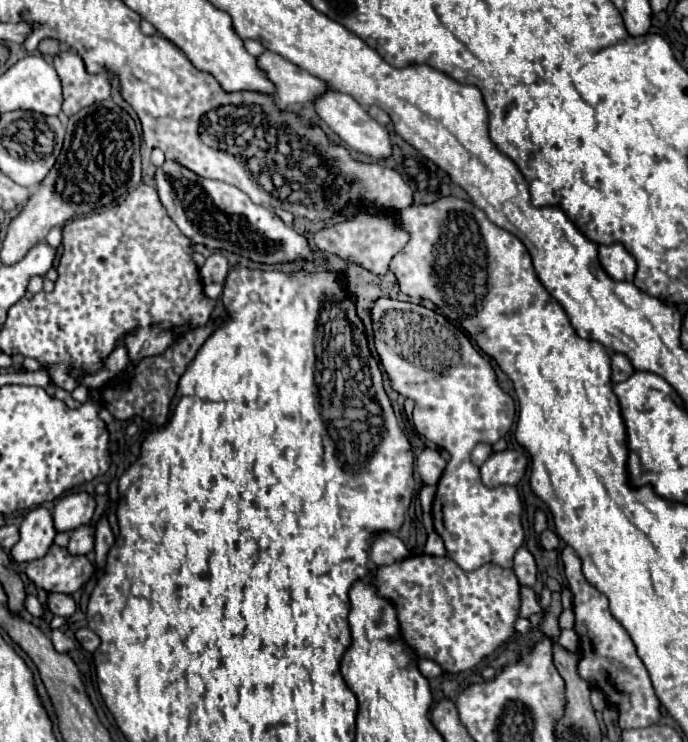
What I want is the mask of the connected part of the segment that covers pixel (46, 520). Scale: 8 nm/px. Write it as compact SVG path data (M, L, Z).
M38 506L26 514L26 518L20 524L20 540L10 550L12 558L16 562L30 562L36 558L42 558L50 544L54 542L56 528L52 512L44 506Z

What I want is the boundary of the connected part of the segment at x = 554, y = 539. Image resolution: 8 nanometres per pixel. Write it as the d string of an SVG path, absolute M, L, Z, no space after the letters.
M544 530L542 534L540 534L540 544L542 544L542 548L546 548L546 550L554 550L554 548L558 548L558 536L552 532L552 530Z

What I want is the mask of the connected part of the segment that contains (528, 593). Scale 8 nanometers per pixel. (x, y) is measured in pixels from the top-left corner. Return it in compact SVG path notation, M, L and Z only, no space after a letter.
M530 586L520 588L520 598L522 598L522 604L520 604L520 616L522 618L528 618L532 614L542 612L542 608L540 608L540 604L536 600L536 594L534 594L534 590Z

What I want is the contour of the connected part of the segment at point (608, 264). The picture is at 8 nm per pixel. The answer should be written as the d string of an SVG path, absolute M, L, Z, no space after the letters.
M610 244L610 246L600 246L600 264L602 268L614 278L614 280L624 280L632 282L634 278L634 258L622 248L622 244Z

